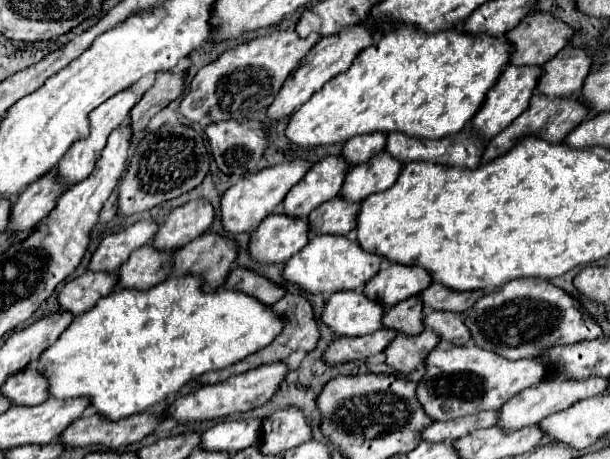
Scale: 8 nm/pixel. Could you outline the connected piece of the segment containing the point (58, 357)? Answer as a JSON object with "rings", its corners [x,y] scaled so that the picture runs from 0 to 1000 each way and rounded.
{"rings":[[[279,601],[275,610],[243,632],[187,627],[184,641],[164,649],[154,671],[128,684],[118,706],[98,728],[98,736],[66,776],[62,806],[82,828],[82,858],[89,867],[128,867],[148,863],[151,885],[161,889],[177,915],[197,915],[249,885],[266,880],[285,863],[305,832],[331,819],[344,806],[380,797],[433,754],[439,754],[466,715],[466,693],[433,667],[416,645],[357,627],[348,636],[331,632],[328,601]]]}

